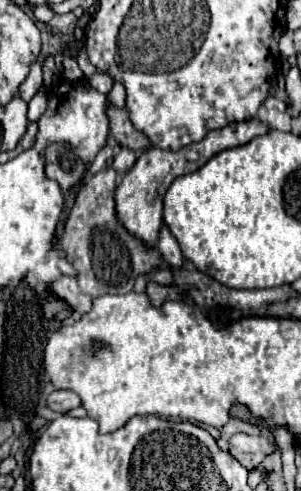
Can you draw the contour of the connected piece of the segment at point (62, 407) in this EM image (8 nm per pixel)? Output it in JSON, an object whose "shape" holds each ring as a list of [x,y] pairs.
{"shape":[[[54,390],[50,396],[48,396],[48,408],[50,410],[56,410],[60,414],[66,414],[74,408],[80,406],[80,396],[76,392],[70,392],[70,390]]]}

